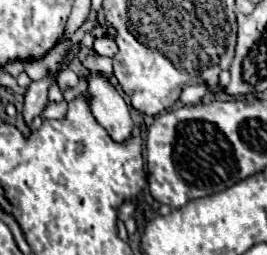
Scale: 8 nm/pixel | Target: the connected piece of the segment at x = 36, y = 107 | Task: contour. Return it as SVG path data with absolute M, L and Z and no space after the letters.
M50 72L46 78L32 82L28 86L28 94L24 96L24 110L22 110L22 116L24 116L24 122L28 128L32 126L32 120L36 116L40 116L40 112L44 110L44 106L48 102L48 86L54 78L56 78L56 72Z

